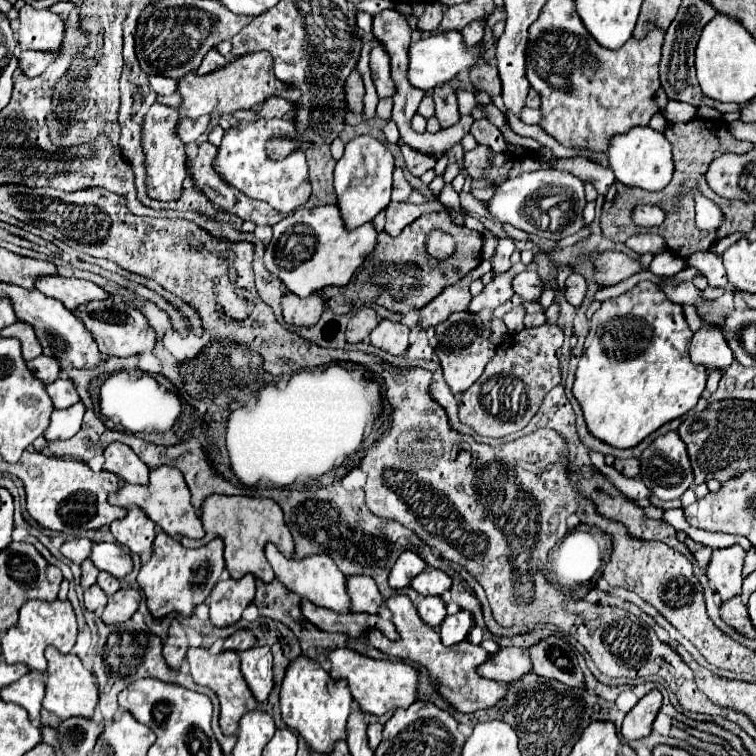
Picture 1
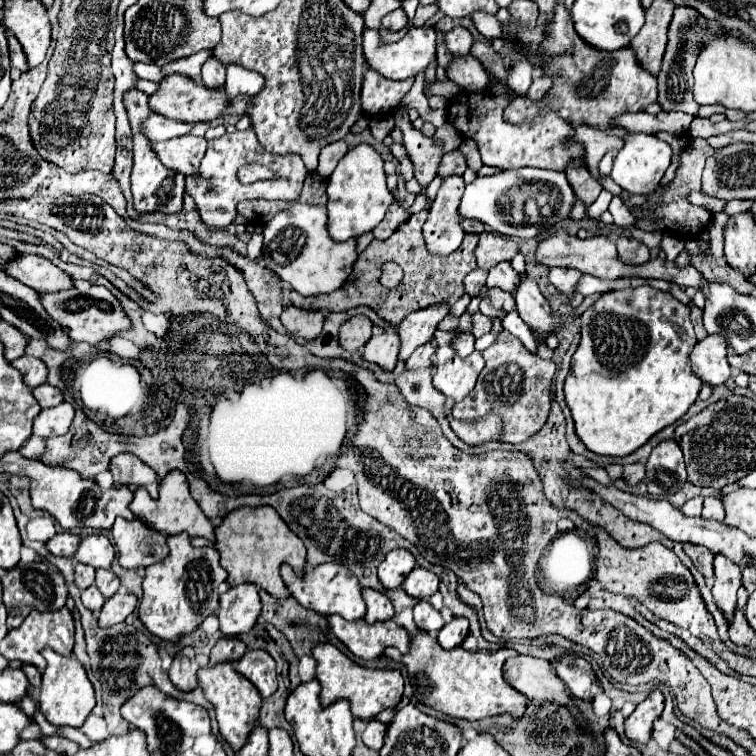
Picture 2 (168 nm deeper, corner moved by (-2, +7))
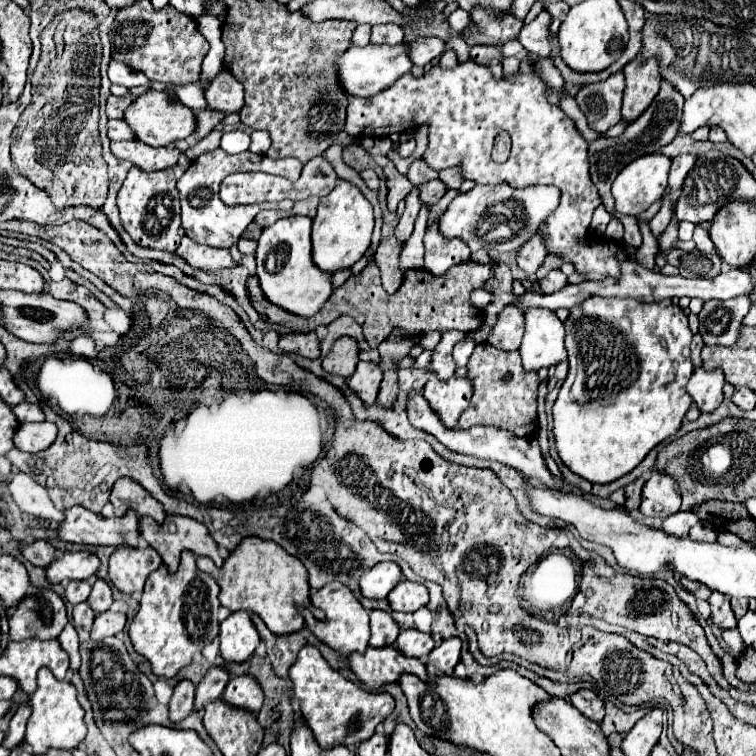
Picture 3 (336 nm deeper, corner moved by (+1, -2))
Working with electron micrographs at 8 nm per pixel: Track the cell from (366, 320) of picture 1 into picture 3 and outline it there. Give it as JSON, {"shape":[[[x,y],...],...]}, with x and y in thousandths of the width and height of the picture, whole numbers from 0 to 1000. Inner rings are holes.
{"shape":[[[451,444],[448,450],[443,450],[438,466],[427,474],[427,487],[433,492],[462,500],[472,484],[472,476],[475,476],[472,450],[464,444]]]}

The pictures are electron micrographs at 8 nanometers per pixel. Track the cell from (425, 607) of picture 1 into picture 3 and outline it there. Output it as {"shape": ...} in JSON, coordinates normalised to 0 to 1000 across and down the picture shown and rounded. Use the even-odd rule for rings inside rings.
{"shape":[[[552,831],[530,833],[530,839],[525,844],[525,857],[533,865],[541,865],[541,868],[549,868],[549,870],[557,870],[557,868],[567,865],[573,860],[573,854],[575,854],[573,839],[554,836]]]}

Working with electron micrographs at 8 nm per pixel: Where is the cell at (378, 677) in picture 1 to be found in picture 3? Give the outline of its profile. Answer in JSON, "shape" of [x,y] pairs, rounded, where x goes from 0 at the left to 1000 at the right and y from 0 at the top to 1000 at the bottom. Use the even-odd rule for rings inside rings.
{"shape":[[[403,854],[396,862],[393,876],[382,886],[382,899],[388,902],[388,918],[398,931],[398,947],[414,966],[425,989],[440,989],[446,984],[456,984],[462,989],[475,987],[480,979],[493,974],[496,960],[522,937],[522,929],[512,915],[483,915],[478,907],[440,886],[414,854]]]}

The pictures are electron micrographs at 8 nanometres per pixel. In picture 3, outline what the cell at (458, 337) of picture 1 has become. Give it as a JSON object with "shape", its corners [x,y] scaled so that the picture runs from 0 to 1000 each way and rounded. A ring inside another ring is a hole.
{"shape":[[[570,492],[560,524],[567,529],[573,542],[578,542],[589,563],[602,566],[610,545],[620,537],[620,529],[626,524],[626,505],[618,497],[581,503],[578,495]]]}

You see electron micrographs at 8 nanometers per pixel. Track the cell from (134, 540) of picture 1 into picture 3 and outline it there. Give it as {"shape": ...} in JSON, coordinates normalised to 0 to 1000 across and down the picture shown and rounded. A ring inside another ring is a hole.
{"shape":[[[155,722],[144,738],[144,765],[160,783],[189,780],[194,762],[216,746],[202,725]]]}

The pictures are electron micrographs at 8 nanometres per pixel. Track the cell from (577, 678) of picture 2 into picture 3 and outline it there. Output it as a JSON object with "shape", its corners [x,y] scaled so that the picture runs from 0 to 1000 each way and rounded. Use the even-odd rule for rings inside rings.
{"shape":[[[763,913],[763,915],[753,918],[753,926],[779,952],[787,952],[787,955],[798,952],[800,934],[798,934],[798,926],[784,913]]]}

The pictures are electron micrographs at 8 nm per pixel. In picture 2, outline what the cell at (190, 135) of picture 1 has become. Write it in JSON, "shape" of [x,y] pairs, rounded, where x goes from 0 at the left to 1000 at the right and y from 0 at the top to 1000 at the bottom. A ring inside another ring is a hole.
{"shape":[[[206,149],[196,152],[185,165],[185,176],[190,176],[190,181],[196,181],[198,187],[230,184],[230,181],[251,176],[251,171],[254,171],[254,165],[249,165],[249,163],[220,157],[220,155],[212,155]]]}

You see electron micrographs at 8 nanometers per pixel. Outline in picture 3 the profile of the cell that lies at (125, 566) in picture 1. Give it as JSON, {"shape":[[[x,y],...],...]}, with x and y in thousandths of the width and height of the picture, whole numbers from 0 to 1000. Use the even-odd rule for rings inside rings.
{"shape":[[[83,730],[67,749],[62,749],[62,765],[65,765],[65,770],[81,770],[86,765],[91,765],[91,767],[115,767],[115,765],[126,762],[131,746],[134,746],[131,735],[126,735],[120,730]]]}

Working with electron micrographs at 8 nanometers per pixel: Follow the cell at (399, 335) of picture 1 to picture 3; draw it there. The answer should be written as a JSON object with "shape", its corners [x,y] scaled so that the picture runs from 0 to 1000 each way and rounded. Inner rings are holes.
{"shape":[[[478,476],[462,500],[462,511],[478,524],[483,534],[493,534],[501,521],[501,511],[507,503],[507,487],[499,479]]]}

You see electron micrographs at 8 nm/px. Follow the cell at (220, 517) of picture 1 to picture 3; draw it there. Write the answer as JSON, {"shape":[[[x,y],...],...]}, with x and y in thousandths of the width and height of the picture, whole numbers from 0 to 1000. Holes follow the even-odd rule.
{"shape":[[[321,712],[311,728],[298,738],[295,749],[287,751],[274,746],[271,757],[287,765],[292,783],[292,802],[308,807],[329,807],[348,817],[361,839],[385,839],[401,831],[401,815],[390,807],[390,799],[411,802],[406,751],[398,741],[380,733],[366,717],[348,712]]]}

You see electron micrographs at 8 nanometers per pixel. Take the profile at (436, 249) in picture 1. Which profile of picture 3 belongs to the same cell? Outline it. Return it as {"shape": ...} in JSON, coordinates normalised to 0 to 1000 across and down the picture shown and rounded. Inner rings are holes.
{"shape":[[[581,288],[562,307],[562,357],[589,362],[594,352],[620,344],[620,325],[610,315],[591,315],[581,304]]]}

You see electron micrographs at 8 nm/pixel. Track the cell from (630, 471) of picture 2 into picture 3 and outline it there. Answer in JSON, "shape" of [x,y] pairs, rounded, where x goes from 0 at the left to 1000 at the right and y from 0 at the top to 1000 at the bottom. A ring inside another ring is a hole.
{"shape":[[[848,630],[848,632],[843,632],[840,638],[835,638],[835,640],[827,643],[827,656],[829,656],[827,669],[829,669],[829,675],[843,675],[843,672],[845,672],[845,664],[848,664],[848,646],[851,646],[853,635],[856,635],[856,630]]]}

